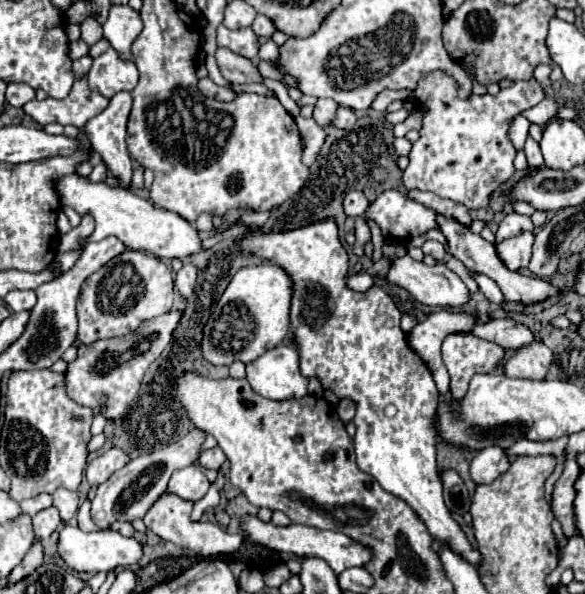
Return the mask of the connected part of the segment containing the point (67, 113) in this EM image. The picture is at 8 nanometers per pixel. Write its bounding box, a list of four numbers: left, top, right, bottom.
[24,57,108,129]

